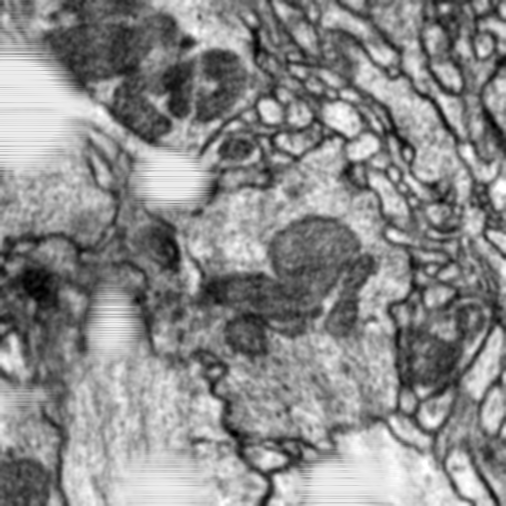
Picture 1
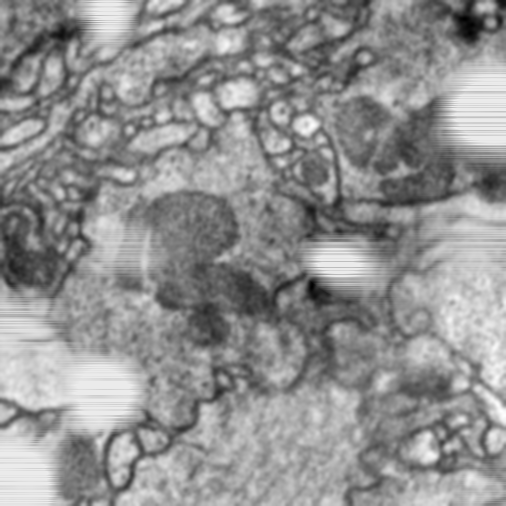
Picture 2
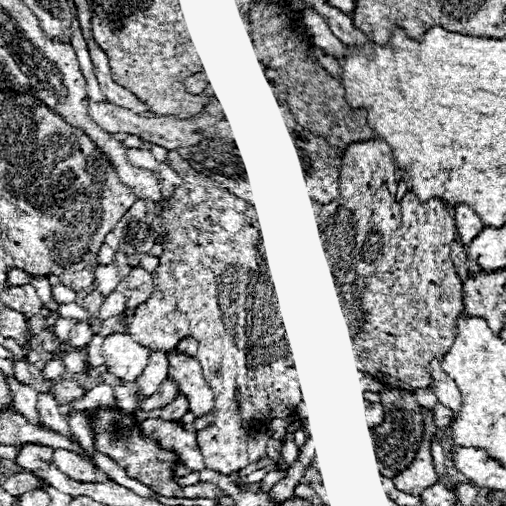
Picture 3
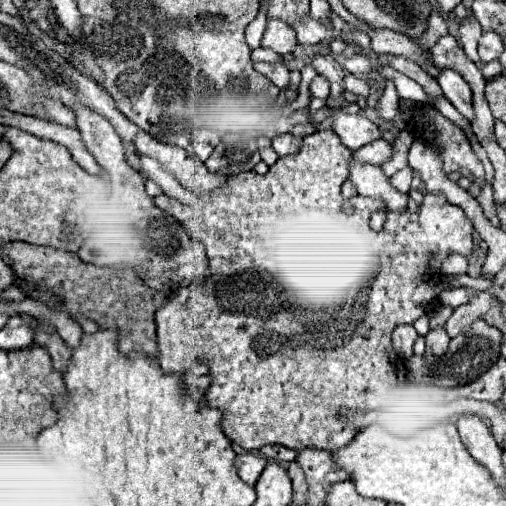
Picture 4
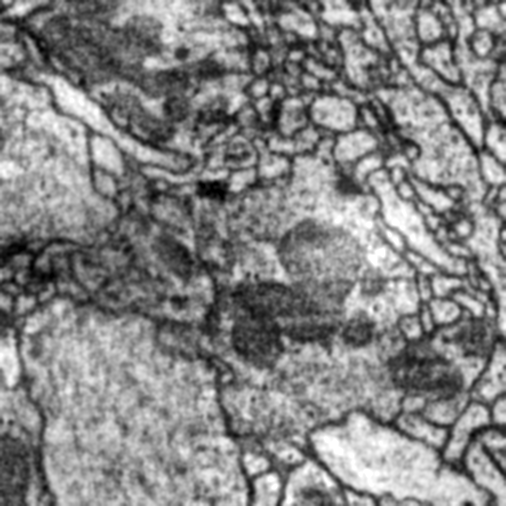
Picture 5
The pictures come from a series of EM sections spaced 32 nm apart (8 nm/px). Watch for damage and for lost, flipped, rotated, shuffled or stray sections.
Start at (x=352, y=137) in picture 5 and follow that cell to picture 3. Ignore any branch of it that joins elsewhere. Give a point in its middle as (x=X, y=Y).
(x=156, y=373)

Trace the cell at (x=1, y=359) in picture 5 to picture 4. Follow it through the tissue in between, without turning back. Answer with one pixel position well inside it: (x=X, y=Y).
(x=18, y=335)

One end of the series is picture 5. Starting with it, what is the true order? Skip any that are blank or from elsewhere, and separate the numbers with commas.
5, 1, 2, 3, 4

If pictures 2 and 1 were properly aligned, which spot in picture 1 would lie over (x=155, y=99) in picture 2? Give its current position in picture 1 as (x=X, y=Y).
(x=407, y=165)

